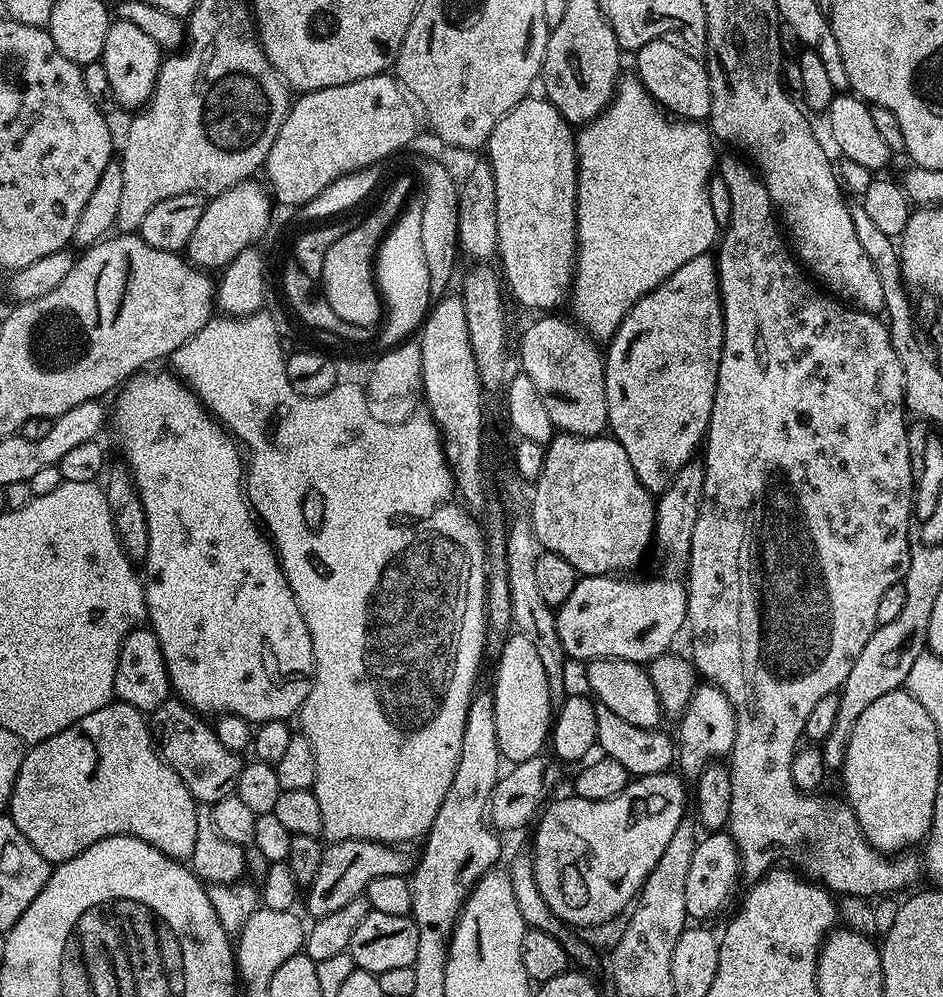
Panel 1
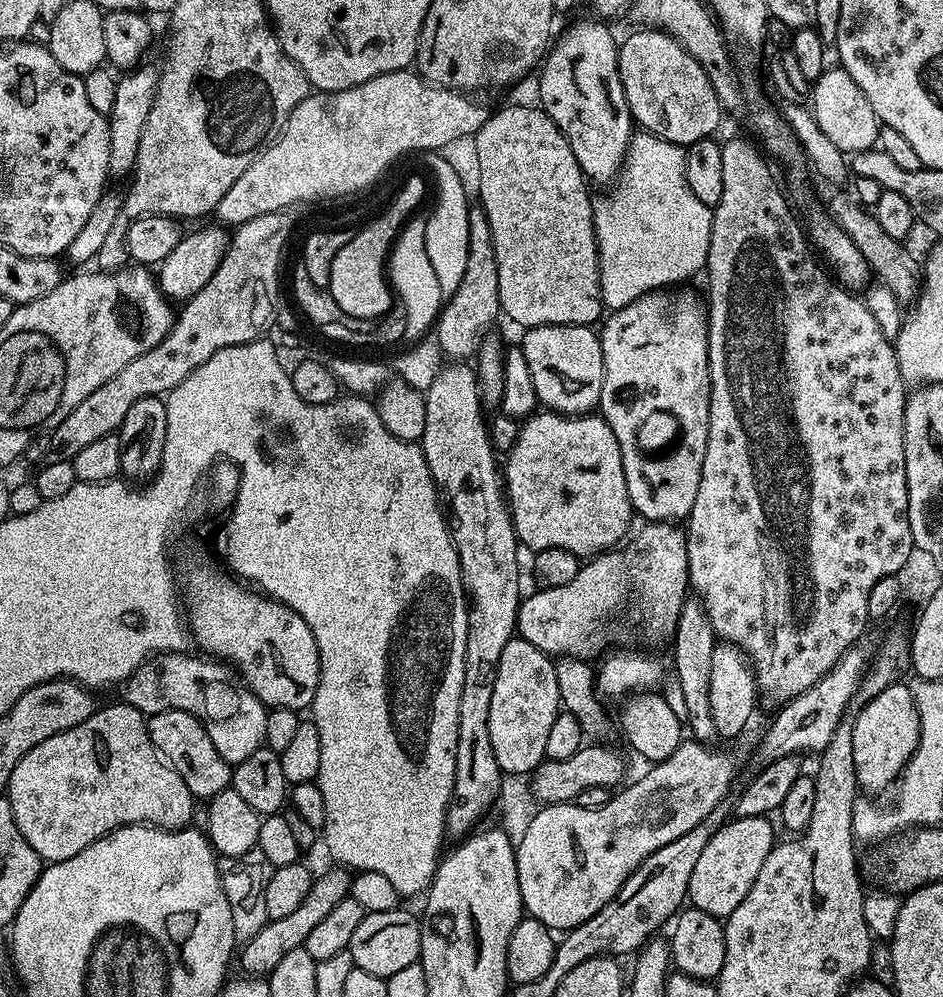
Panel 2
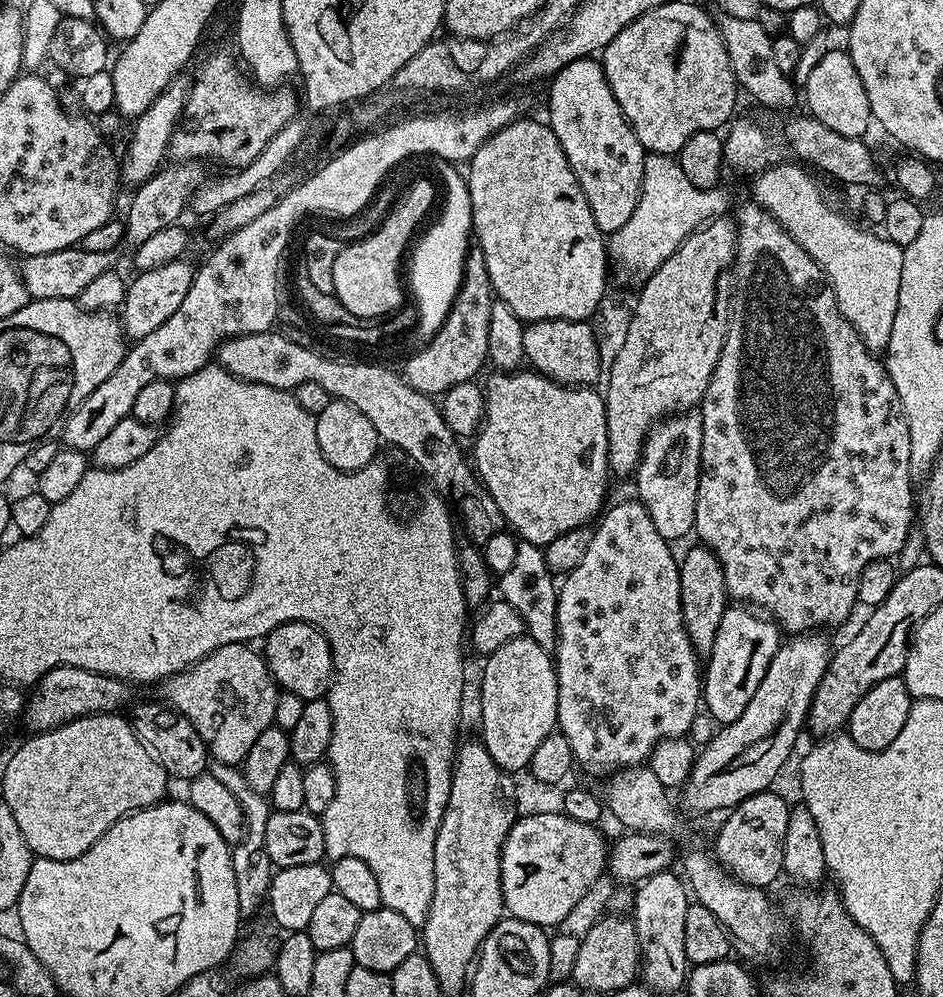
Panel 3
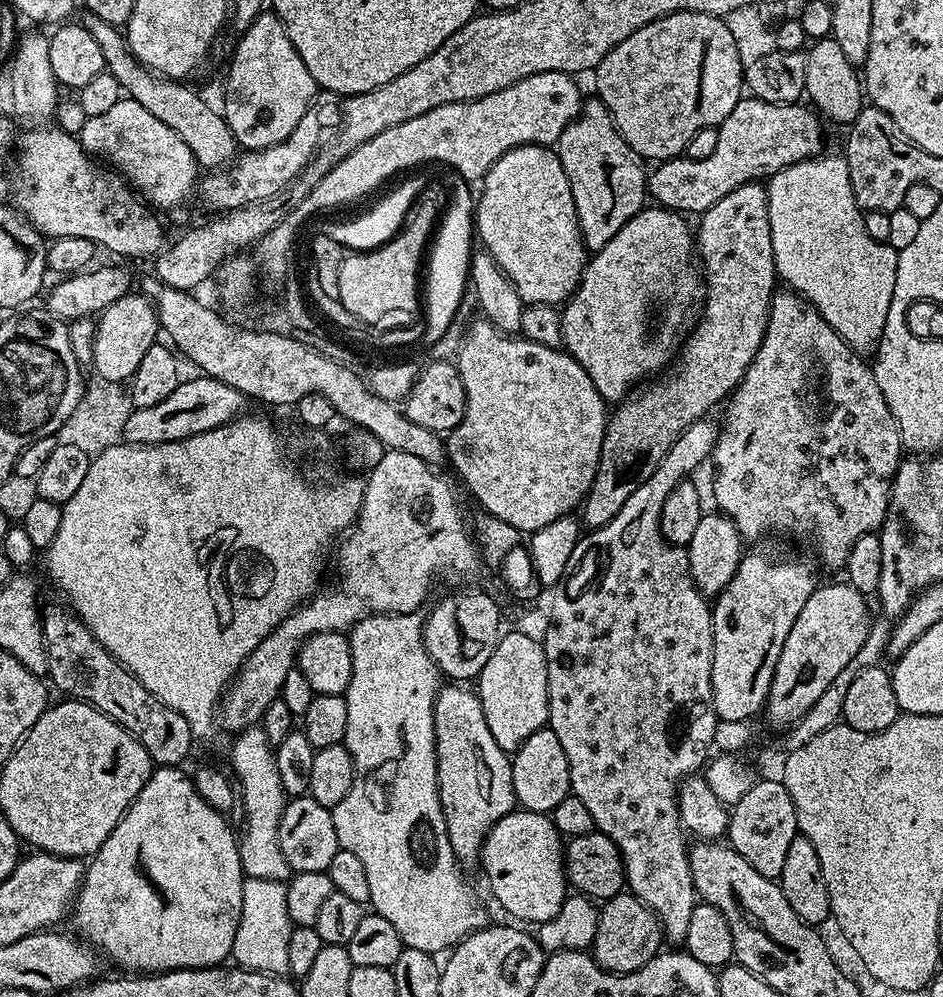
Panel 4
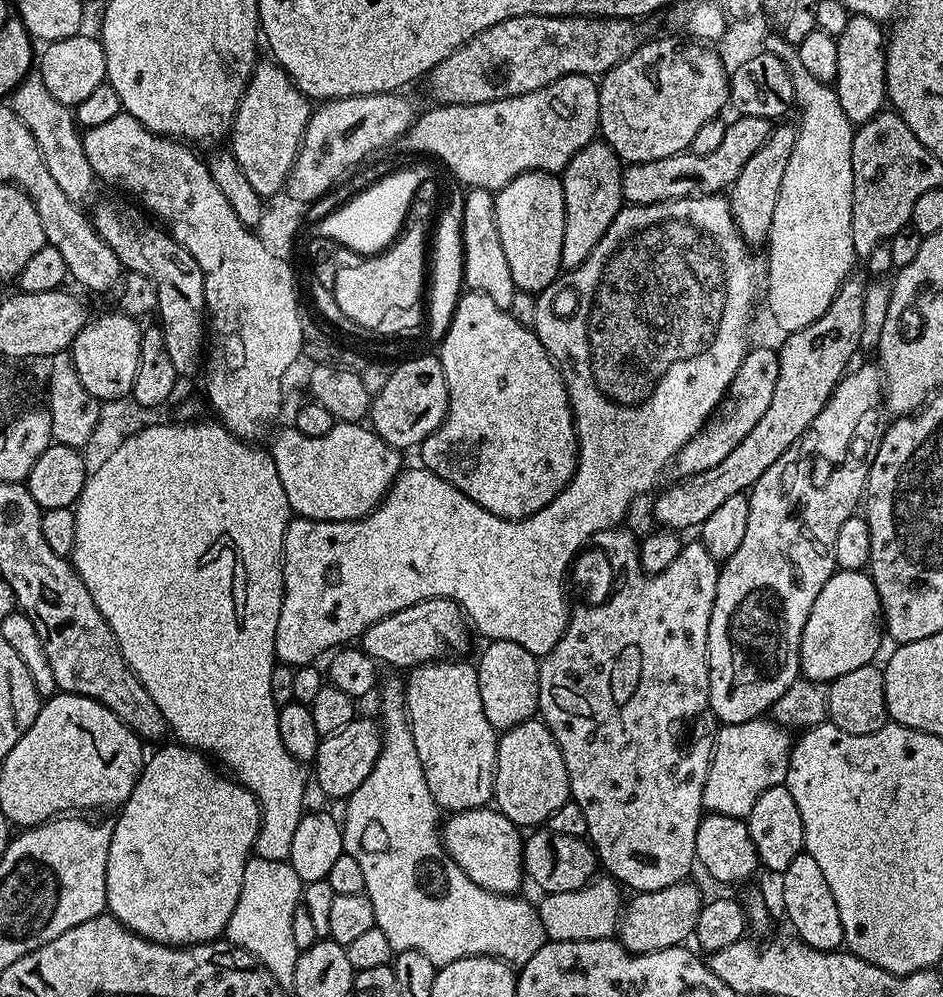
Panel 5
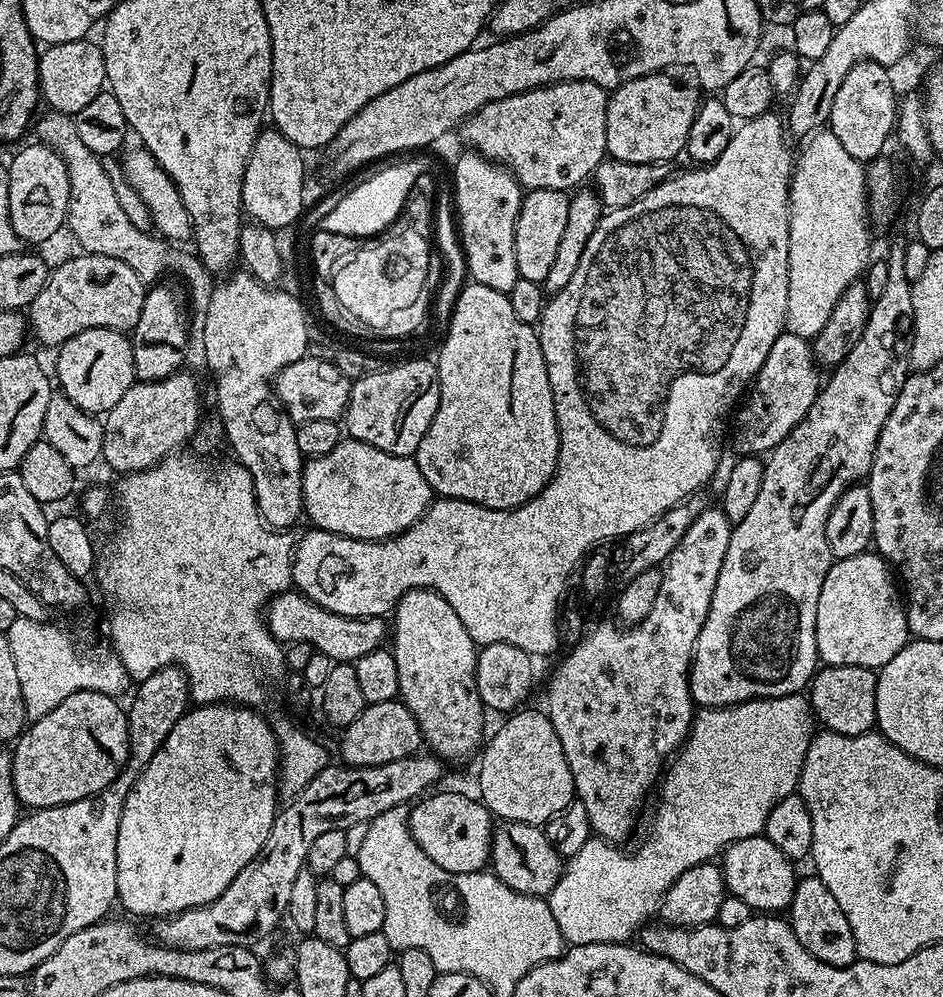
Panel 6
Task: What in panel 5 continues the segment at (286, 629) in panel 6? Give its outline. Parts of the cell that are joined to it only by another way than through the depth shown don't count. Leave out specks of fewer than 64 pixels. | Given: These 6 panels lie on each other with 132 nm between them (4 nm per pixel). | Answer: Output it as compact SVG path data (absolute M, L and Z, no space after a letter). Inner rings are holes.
M434 598L406 606L406 610L398 610L398 614L374 622L358 638L358 647L377 665L390 664L411 670L434 660L463 657L468 648L468 632L470 625L464 611L453 600Z

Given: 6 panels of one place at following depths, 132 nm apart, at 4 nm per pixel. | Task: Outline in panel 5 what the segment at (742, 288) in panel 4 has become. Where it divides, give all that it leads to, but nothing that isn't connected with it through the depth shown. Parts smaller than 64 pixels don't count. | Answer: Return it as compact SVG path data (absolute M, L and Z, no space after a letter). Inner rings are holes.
M795 123L779 124L773 127L766 142L762 142L762 146L754 150L754 154L750 154L746 166L742 166L738 178L732 183L728 196L728 205L732 211L736 228L740 232L740 237L749 246L757 246L756 244L762 243L767 236L769 239L774 232L778 186L782 186L782 177L785 176L786 166L790 162L790 150L794 150L797 130Z

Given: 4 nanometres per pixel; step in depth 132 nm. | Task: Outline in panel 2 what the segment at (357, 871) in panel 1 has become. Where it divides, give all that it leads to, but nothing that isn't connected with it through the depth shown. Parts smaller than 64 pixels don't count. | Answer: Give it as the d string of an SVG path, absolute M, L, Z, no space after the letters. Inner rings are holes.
M332 866L329 872L324 872L321 876L319 873L313 879L306 898L302 898L302 906L298 906L298 910L292 911L286 918L269 920L258 934L242 944L240 964L248 971L245 973L252 978L267 977L274 970L274 966L282 962L283 956L290 954L290 950L302 948L310 930L314 930L314 926L318 926L318 922L322 922L322 918L326 918L326 914L330 914L330 910L334 910L338 902L349 899L352 877L353 873L343 866Z

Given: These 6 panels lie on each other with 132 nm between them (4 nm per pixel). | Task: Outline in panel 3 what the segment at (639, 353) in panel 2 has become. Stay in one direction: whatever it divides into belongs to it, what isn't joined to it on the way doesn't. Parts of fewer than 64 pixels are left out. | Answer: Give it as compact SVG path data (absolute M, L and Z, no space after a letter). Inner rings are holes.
M692 410L659 421L644 441L644 453L640 456L640 465L634 473L635 495L646 506L654 527L666 541L677 542L696 527L701 454L702 422Z

